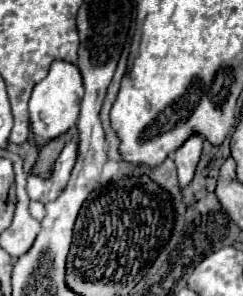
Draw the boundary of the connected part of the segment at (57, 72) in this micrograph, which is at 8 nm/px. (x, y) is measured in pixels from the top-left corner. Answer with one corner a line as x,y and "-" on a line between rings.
55,60
49,68
49,74
35,84
31,100
29,100
29,116
31,116
31,128
35,132
35,138
39,144
45,144
47,140
67,132
71,126
75,126
81,106
81,72
75,64
69,64
67,60

